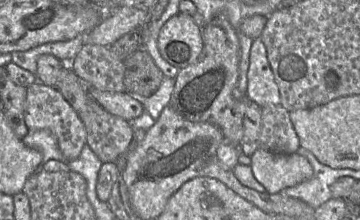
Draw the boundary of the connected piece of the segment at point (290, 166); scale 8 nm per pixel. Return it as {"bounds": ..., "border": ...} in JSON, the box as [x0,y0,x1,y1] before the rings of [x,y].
{"bounds":[250,147,313,193],"border":[[[259,147],[250,158],[254,177],[269,193],[278,193],[313,176],[310,162],[297,152],[276,154]]]}

